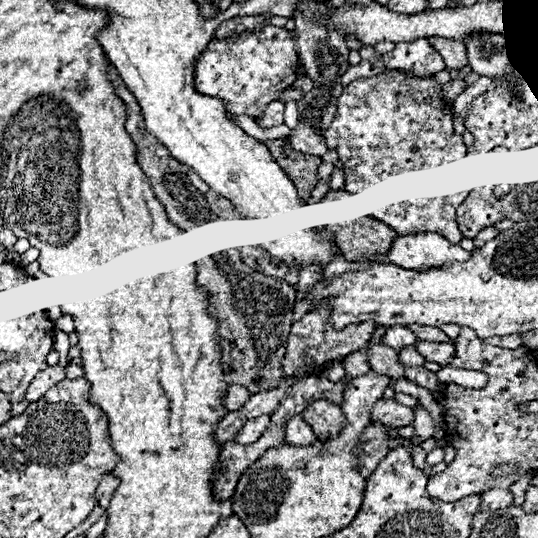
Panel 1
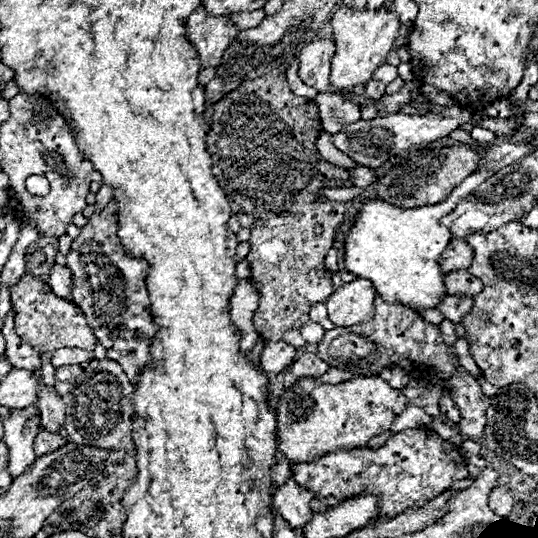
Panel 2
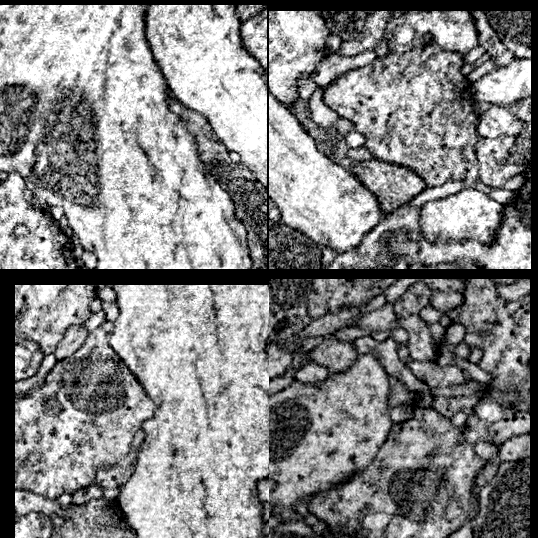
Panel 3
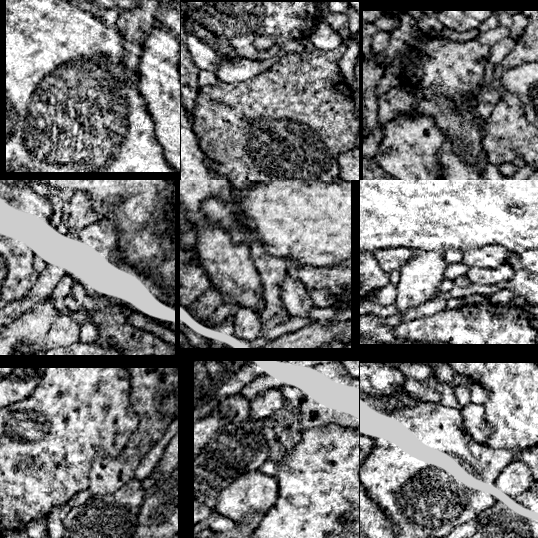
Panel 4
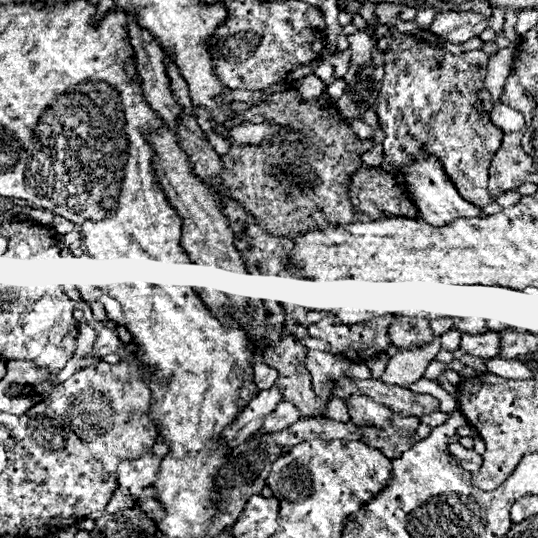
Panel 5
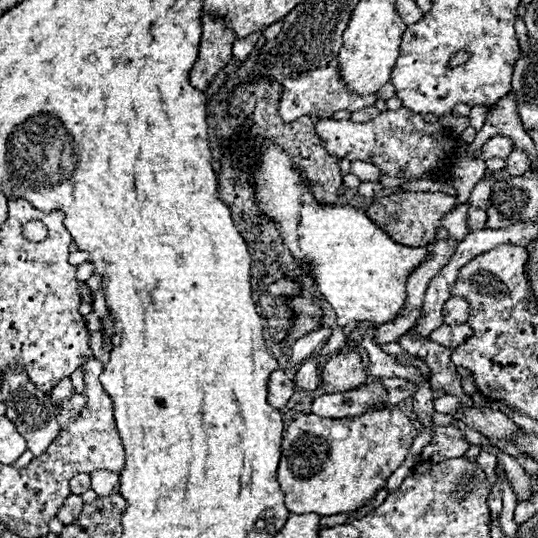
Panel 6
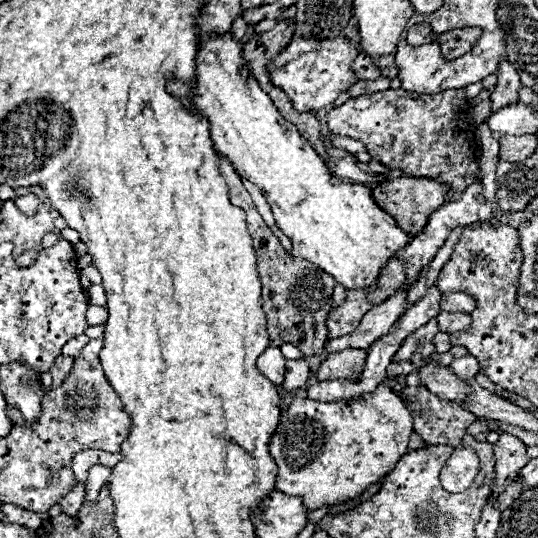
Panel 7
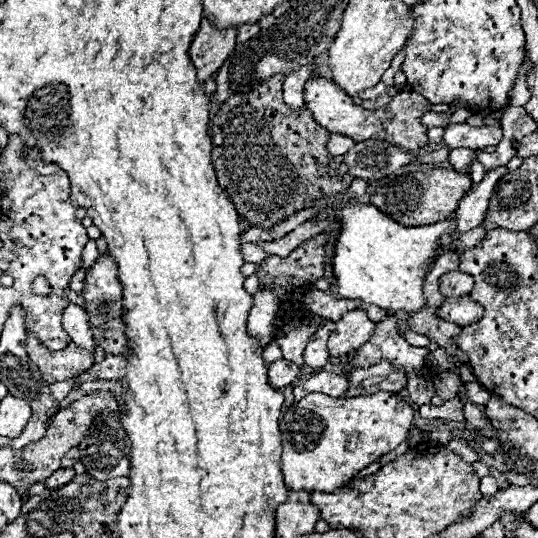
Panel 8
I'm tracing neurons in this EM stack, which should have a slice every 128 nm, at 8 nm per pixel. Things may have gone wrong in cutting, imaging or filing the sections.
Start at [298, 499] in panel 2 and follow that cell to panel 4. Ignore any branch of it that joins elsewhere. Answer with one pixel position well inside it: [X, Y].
[254, 492]

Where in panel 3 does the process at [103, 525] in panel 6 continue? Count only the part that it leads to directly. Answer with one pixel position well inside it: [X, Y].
[78, 531]

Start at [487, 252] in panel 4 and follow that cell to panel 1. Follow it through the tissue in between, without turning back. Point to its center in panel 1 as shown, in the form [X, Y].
[424, 333]

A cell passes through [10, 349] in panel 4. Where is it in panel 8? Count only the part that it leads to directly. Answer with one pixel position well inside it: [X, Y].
[22, 376]

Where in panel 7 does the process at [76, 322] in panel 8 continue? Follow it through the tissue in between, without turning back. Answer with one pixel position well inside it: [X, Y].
[32, 467]

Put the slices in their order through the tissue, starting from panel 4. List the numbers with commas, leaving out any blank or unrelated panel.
4, 5, 1, 3, 7, 6, 8, 2

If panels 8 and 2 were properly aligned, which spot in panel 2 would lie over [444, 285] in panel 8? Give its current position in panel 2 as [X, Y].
[442, 267]

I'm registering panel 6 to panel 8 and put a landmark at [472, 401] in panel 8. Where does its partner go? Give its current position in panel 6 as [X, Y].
[474, 417]

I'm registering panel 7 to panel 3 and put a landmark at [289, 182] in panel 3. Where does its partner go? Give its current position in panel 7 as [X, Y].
[303, 204]

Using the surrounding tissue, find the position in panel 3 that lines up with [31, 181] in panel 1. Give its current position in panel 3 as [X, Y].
[61, 150]

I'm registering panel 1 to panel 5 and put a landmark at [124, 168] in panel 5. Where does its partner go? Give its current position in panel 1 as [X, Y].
[83, 185]

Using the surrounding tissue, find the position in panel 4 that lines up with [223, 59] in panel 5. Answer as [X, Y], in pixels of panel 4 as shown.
[223, 29]

